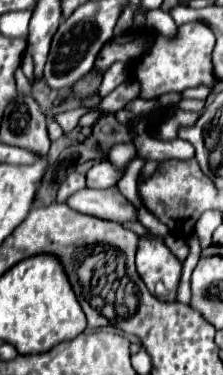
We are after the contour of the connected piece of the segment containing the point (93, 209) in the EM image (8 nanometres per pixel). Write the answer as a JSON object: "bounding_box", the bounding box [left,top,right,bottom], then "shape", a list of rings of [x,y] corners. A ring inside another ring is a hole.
{"bounding_box":[66,188,136,222],"shape":[[[84,188],[76,194],[72,194],[66,204],[82,214],[90,216],[100,216],[104,220],[114,220],[114,222],[134,222],[136,220],[136,210],[132,204],[126,202],[126,198],[114,188],[106,190],[92,190]]]}

